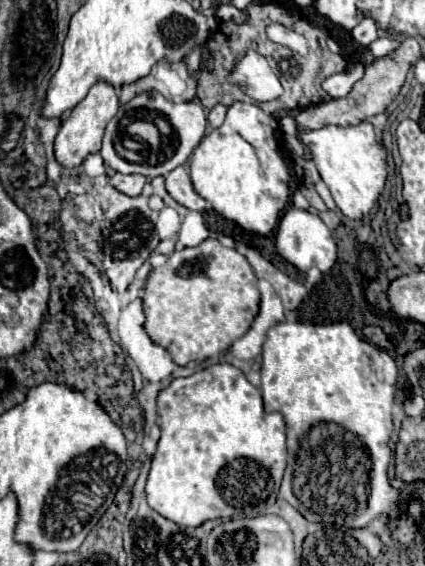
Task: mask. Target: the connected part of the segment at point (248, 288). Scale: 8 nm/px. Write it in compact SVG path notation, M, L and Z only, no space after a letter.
M207 239L199 247L175 251L165 265L153 269L143 291L145 331L163 345L177 365L221 353L243 337L259 313L257 277L249 261L235 249Z

